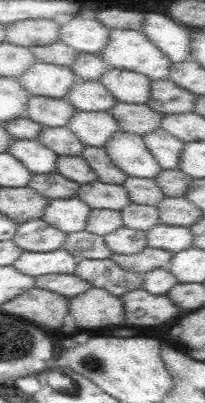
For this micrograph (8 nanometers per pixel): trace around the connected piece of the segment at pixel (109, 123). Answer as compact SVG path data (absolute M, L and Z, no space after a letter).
M75 111L66 128L85 147L102 147L112 134L119 131L113 117L107 112Z

